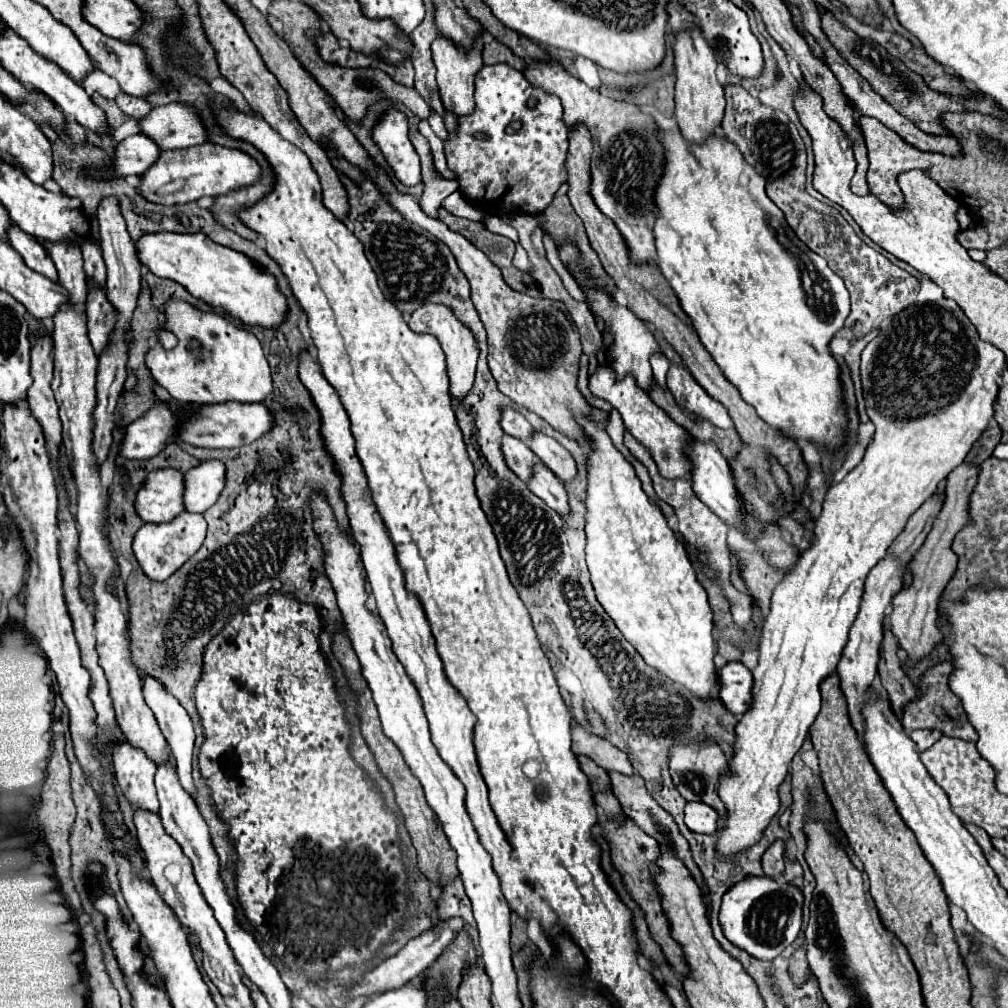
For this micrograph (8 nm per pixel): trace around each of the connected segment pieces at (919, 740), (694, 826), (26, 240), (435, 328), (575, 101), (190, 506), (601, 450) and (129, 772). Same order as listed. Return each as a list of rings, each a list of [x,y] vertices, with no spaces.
[[[920,729],[920,731],[912,731],[910,733],[910,739],[918,745],[918,751],[926,751],[930,745],[934,745],[938,741],[938,737],[942,737],[942,733],[938,731],[928,731],[928,729]]]
[[[686,803],[684,823],[694,833],[714,833],[718,829],[718,813],[706,803]]]
[[[10,225],[10,227],[8,227],[8,241],[10,241],[10,245],[20,253],[22,261],[24,261],[30,269],[42,273],[44,277],[48,277],[48,279],[52,279],[52,281],[58,281],[56,267],[54,267],[50,255],[46,253],[44,245],[42,245],[36,237],[30,237],[30,235],[24,233],[22,229],[18,229],[16,225]]]
[[[434,303],[420,305],[412,313],[412,317],[408,321],[408,327],[416,333],[434,335],[440,341],[442,351],[446,353],[446,373],[448,373],[448,379],[450,379],[450,393],[456,401],[462,401],[462,397],[474,385],[474,371],[476,371],[476,359],[478,359],[476,339],[470,333],[470,329],[464,327],[446,305],[434,305]]]
[[[542,61],[536,67],[526,67],[524,77],[532,85],[560,97],[564,107],[564,121],[568,127],[574,123],[584,123],[590,129],[594,141],[590,193],[598,209],[608,215],[624,235],[632,259],[636,263],[654,261],[654,187],[662,175],[664,165],[664,149],[654,135],[654,119],[632,103],[616,101],[598,91],[592,91],[586,83],[570,75],[560,63]]]
[[[204,461],[184,473],[184,509],[204,513],[210,509],[224,489],[224,465],[220,461]]]
[[[578,415],[576,423],[582,427],[586,445],[590,447],[586,455],[588,487],[586,487],[586,563],[590,579],[596,591],[598,603],[612,617],[624,639],[642,655],[642,659],[656,667],[662,675],[688,687],[698,697],[708,697],[710,691],[718,687],[714,653],[716,643],[712,635],[712,609],[704,587],[696,581],[694,565],[676,539],[674,531],[668,527],[660,507],[648,499],[642,491],[634,467],[622,457],[622,453],[612,445],[608,433],[588,417]]]
[[[122,741],[122,745],[114,749],[114,771],[116,771],[116,781],[120,785],[120,791],[124,793],[124,797],[128,799],[134,811],[146,809],[146,811],[158,813],[158,797],[156,797],[156,787],[154,787],[156,769],[154,769],[154,763],[140,749],[134,749],[132,745]]]

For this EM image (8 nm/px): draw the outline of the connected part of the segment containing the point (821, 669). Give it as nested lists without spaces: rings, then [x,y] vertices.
[[[950,299],[906,307],[894,315],[862,351],[862,395],[866,413],[876,425],[874,439],[868,445],[864,459],[838,485],[828,489],[822,515],[812,529],[814,539],[810,547],[798,555],[794,567],[774,589],[770,613],[762,627],[758,665],[752,669],[752,703],[734,727],[734,753],[728,761],[728,771],[720,777],[718,793],[726,805],[722,831],[716,841],[716,855],[720,859],[730,859],[752,847],[778,813],[778,787],[788,775],[788,765],[800,751],[804,737],[820,711],[818,685],[836,671],[848,641],[850,625],[860,609],[866,575],[880,559],[884,559],[888,547],[902,533],[910,515],[934,495],[938,483],[964,461],[974,441],[988,427],[988,421],[994,415],[998,377],[1004,367],[1004,353],[982,341],[964,311]]]

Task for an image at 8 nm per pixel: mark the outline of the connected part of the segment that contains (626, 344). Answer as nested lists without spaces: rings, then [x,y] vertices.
[[[582,289],[582,291],[586,293],[586,297],[588,297],[590,305],[592,305],[592,311],[598,313],[598,315],[604,319],[606,331],[610,331],[610,333],[614,335],[614,345],[612,345],[612,349],[610,349],[610,351],[614,353],[614,361],[612,361],[610,365],[614,367],[616,375],[618,375],[618,377],[624,377],[624,375],[632,373],[634,379],[636,379],[636,383],[638,383],[642,389],[648,389],[650,383],[652,383],[652,367],[650,367],[650,361],[648,361],[648,359],[650,359],[652,353],[660,351],[660,347],[658,347],[654,335],[646,331],[644,323],[642,323],[628,307],[618,305],[618,303],[616,303],[614,299],[610,299],[608,293],[604,293],[602,289],[590,289],[590,291]]]

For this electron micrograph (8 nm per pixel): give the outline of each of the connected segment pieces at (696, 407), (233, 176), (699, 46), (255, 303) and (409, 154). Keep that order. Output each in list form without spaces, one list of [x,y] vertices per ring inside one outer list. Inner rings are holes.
[[[672,363],[668,369],[668,379],[666,379],[668,389],[676,397],[676,403],[690,413],[696,413],[704,419],[708,419],[712,425],[720,429],[732,429],[732,419],[728,411],[720,405],[720,401],[712,399],[690,375],[690,371],[684,365]]]
[[[202,143],[202,145],[190,147],[188,151],[180,151],[180,149],[162,151],[158,161],[150,169],[146,169],[146,173],[140,177],[138,193],[142,193],[142,197],[146,197],[150,203],[184,205],[190,201],[198,201],[204,195],[218,197],[232,189],[252,185],[258,177],[260,177],[260,165],[250,155],[246,155],[238,149],[226,149],[226,147],[218,147],[212,143]],[[176,179],[182,179],[184,187],[180,191],[174,191],[170,195],[170,199],[164,199],[162,187]]]
[[[698,25],[682,29],[674,39],[674,69],[676,69],[676,123],[682,135],[692,143],[702,143],[716,131],[724,117],[724,89],[716,77],[718,61],[712,47],[702,37]]]
[[[152,233],[136,241],[138,261],[148,267],[150,273],[162,279],[172,279],[184,285],[190,295],[204,303],[230,313],[234,319],[246,325],[278,327],[286,315],[284,295],[278,291],[276,279],[256,267],[248,257],[210,241],[204,233],[180,235],[180,233]]]
[[[384,111],[378,123],[372,127],[370,137],[380,147],[388,167],[402,185],[414,187],[422,181],[418,153],[408,139],[408,117],[402,111]]]

